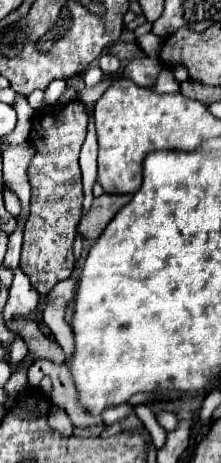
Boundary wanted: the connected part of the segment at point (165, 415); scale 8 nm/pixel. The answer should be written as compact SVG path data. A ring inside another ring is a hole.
M160 411L156 417L158 417L158 423L160 423L168 433L178 427L178 417L174 417L174 413L170 413L170 411Z

